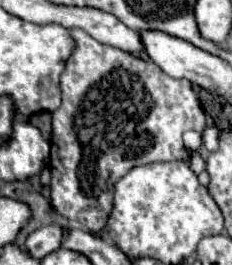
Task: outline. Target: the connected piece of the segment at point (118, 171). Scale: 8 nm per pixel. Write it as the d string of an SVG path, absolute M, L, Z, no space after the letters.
M72 28L74 50L66 60L66 68L60 76L62 106L52 112L52 152L50 152L50 200L58 214L66 220L82 224L82 228L94 236L108 236L108 216L112 210L114 186L136 166L152 162L188 160L188 152L182 142L186 130L202 132L206 128L206 114L198 96L192 90L192 82L174 80L166 76L150 60L132 56L114 46L100 44L80 28Z

